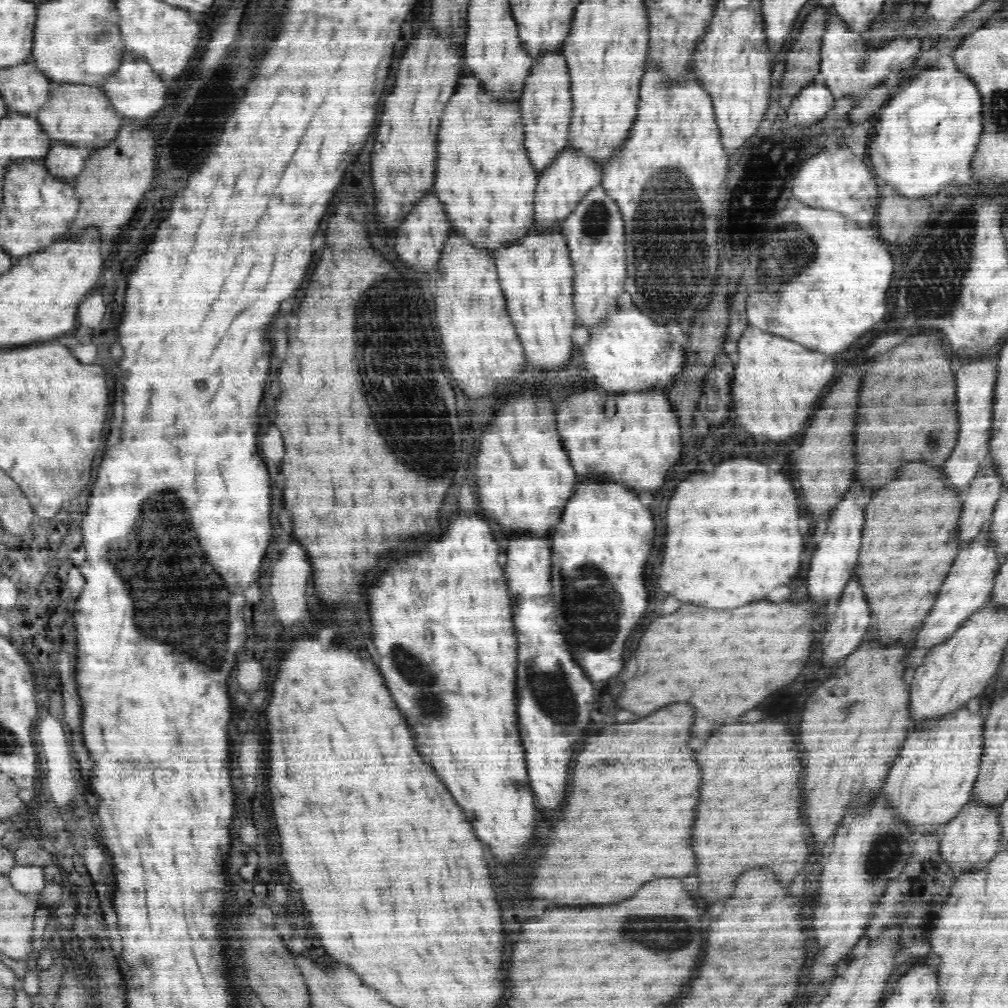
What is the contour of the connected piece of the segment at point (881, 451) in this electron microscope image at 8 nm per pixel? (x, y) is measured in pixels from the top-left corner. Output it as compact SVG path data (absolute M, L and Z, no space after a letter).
M938 334L910 336L870 366L870 376L862 384L862 412L858 412L858 464L854 476L859 484L888 484L897 470L910 462L945 464L956 446L960 430L956 382L942 342Z

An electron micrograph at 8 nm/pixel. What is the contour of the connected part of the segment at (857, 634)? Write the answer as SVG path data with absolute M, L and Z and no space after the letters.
M856 580L844 588L836 620L822 638L822 662L834 666L838 660L850 656L870 626L870 610L864 600L864 592Z

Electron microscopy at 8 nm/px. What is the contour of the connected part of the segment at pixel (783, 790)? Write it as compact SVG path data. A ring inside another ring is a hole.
M780 720L726 724L708 738L702 752L698 752L698 760L702 760L702 768L706 768L706 788L702 788L702 804L698 804L698 856L702 856L696 868L698 896L704 902L724 900L732 894L734 880L746 872L746 868L754 868L754 864L774 864L782 880L792 880L804 868L810 848L800 816L802 792L798 790L798 780L802 762L796 740L788 728L784 728Z

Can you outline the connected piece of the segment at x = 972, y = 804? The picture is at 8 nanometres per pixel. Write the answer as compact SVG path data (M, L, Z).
M971 799L944 826L944 836L940 840L939 853L941 859L951 866L954 873L961 868L970 868L971 865L985 865L999 852L1001 849L999 810L1000 804L982 803L982 801Z

